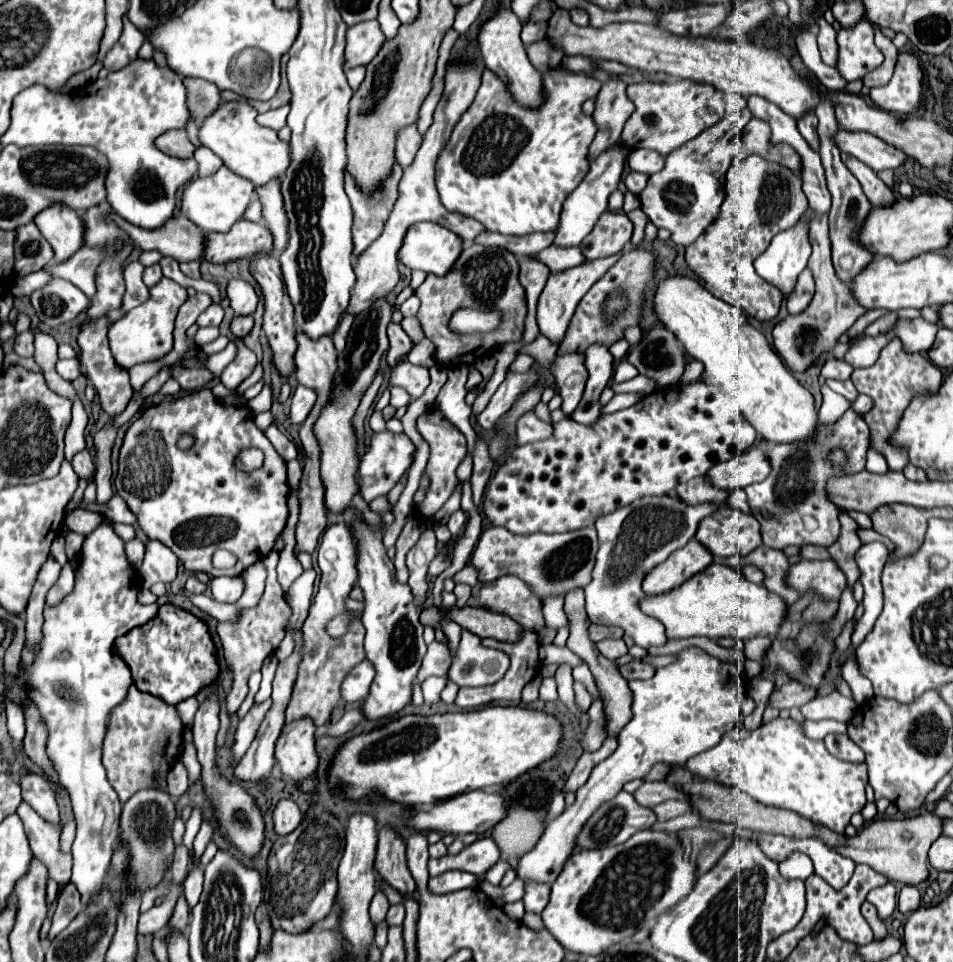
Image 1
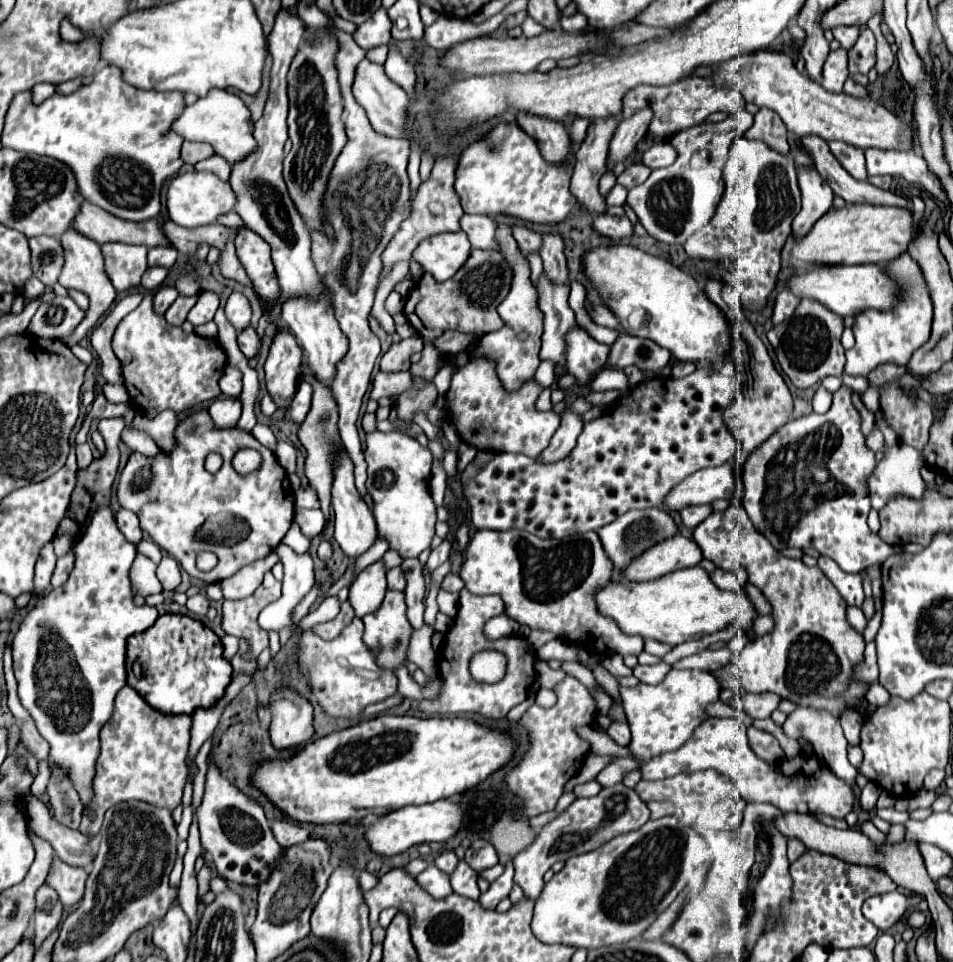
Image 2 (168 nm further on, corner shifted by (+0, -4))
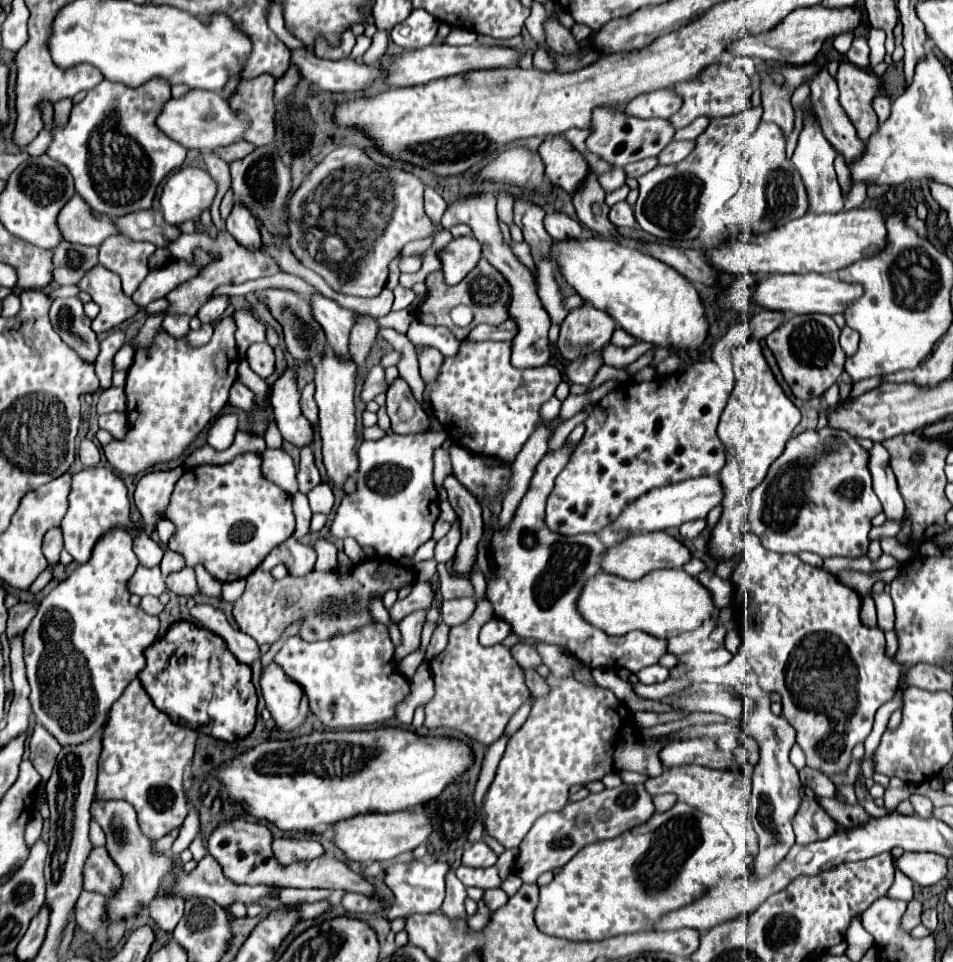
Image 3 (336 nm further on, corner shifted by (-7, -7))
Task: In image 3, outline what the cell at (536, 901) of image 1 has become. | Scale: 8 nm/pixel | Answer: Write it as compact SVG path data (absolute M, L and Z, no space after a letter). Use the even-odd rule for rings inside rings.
M623 783L621 787L615 787L615 789L589 793L589 797L581 801L571 801L557 813L545 813L533 823L533 827L529 829L529 833L525 835L519 847L519 857L513 865L513 873L519 875L523 883L537 883L537 877L541 873L561 867L563 863L567 863L573 855L577 855L583 847L591 843L613 839L621 835L623 831L645 823L649 815L653 815L653 811L655 807L643 785Z

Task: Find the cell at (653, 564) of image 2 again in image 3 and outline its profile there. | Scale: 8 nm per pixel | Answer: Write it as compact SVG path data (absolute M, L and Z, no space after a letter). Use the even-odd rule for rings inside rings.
M653 531L653 533L633 533L625 537L623 541L617 541L605 551L601 559L601 571L623 577L623 579L641 579L649 571L655 569L677 569L683 567L691 559L691 553L683 543L679 543L675 537L667 535L665 531Z

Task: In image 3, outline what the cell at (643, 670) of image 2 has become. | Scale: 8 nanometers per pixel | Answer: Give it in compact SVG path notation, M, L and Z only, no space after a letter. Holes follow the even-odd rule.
M653 665L653 667L645 667L637 673L641 683L663 683L669 677L669 669L661 667L661 665Z

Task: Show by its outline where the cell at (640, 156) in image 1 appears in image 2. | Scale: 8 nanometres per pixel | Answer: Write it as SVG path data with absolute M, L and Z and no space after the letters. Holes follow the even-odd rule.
M668 142L654 144L652 148L648 148L648 150L642 154L642 164L646 164L646 166L652 168L652 170L670 166L674 160L676 160L676 150L674 150Z

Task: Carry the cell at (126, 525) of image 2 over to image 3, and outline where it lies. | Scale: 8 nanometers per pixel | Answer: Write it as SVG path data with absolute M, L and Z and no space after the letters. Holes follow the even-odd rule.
M139 535L133 541L133 551L135 551L137 559L139 559L139 565L145 565L145 567L159 565L159 561L163 557L163 549L149 535Z

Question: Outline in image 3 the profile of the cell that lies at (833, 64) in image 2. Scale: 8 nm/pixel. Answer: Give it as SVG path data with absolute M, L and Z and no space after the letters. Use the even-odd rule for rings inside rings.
M843 61L839 65L837 83L841 93L841 107L851 117L857 129L857 137L861 137L861 141L867 141L871 133L875 133L879 127L877 115L871 107L871 101L881 93L879 77L873 71L859 69L857 65Z

